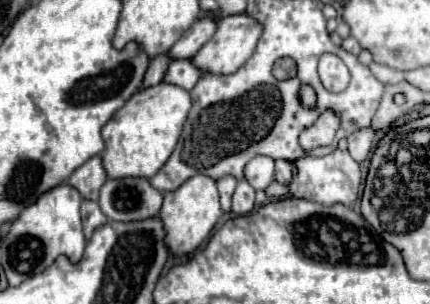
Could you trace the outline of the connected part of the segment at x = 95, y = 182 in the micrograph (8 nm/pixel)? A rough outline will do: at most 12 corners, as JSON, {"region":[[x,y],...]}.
{"region":[[100,155],[70,175],[82,199],[98,201],[106,181]]}

